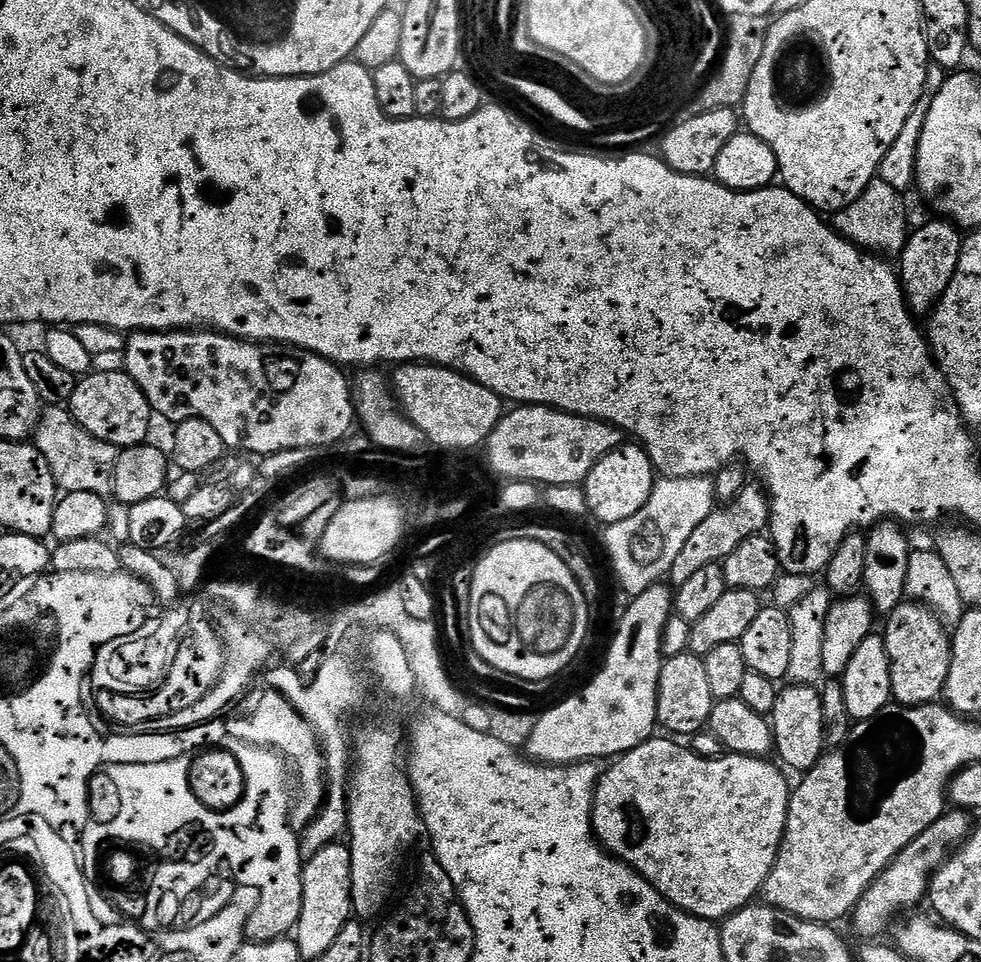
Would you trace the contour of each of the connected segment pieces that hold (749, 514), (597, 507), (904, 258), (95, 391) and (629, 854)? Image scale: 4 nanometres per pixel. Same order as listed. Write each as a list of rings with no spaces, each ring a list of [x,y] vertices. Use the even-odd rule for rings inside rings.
[[[749,482],[742,494],[738,494],[738,498],[734,498],[731,504],[713,508],[710,518],[706,518],[706,522],[700,523],[694,529],[694,534],[690,534],[686,546],[682,546],[678,558],[674,558],[670,573],[670,580],[673,580],[671,583],[678,586],[688,581],[695,572],[702,570],[702,566],[723,562],[727,556],[734,554],[734,550],[738,550],[742,542],[746,542],[746,538],[761,535],[769,524],[770,501],[767,491],[759,483]]]
[[[625,442],[615,448],[590,474],[584,479],[583,489],[588,503],[588,512],[596,520],[601,520],[601,525],[607,526],[614,522],[622,522],[638,514],[642,506],[646,506],[646,498],[650,498],[652,487],[656,484],[658,473],[652,467],[652,459],[648,457],[645,448],[636,442]]]
[[[933,219],[909,235],[907,242],[904,243],[904,250],[898,257],[898,271],[900,283],[904,286],[904,299],[916,314],[931,313],[934,306],[940,303],[958,270],[960,255],[964,252],[965,237],[961,229],[949,219]]]
[[[127,372],[88,373],[77,383],[70,401],[70,413],[77,424],[94,438],[110,443],[116,449],[133,448],[149,439],[154,413],[146,394]]]
[[[659,738],[643,740],[634,750],[615,757],[609,763],[612,765],[601,771],[600,780],[596,784],[596,797],[592,800],[592,831],[607,851],[631,866],[639,876],[649,880],[674,906],[678,906],[683,912],[690,913],[691,916],[723,922],[734,915],[739,908],[748,907],[761,895],[766,878],[772,872],[774,862],[780,853],[780,843],[784,837],[784,827],[788,817],[790,784],[784,781],[785,773],[775,763],[771,764],[773,762],[771,759],[735,754],[725,754],[718,758],[702,758],[692,751],[691,747],[684,745],[683,748],[680,745],[683,743],[672,738],[664,739],[668,740],[659,740]]]

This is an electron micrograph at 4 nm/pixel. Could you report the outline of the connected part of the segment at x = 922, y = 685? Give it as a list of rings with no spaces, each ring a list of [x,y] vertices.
[[[919,602],[899,604],[885,620],[882,635],[890,658],[893,701],[905,708],[937,703],[943,697],[952,661],[952,637],[944,621]]]

